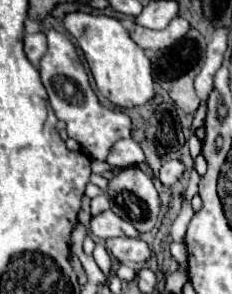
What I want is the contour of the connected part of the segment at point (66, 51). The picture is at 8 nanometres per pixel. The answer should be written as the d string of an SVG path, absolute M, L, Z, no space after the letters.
M47 30L47 44L49 48L41 58L39 72L41 82L49 94L51 108L55 116L67 124L69 138L77 140L91 158L105 160L107 152L117 140L131 138L131 120L125 112L109 112L99 104L95 92L89 86L89 76L77 56L77 50L65 34L57 30Z

